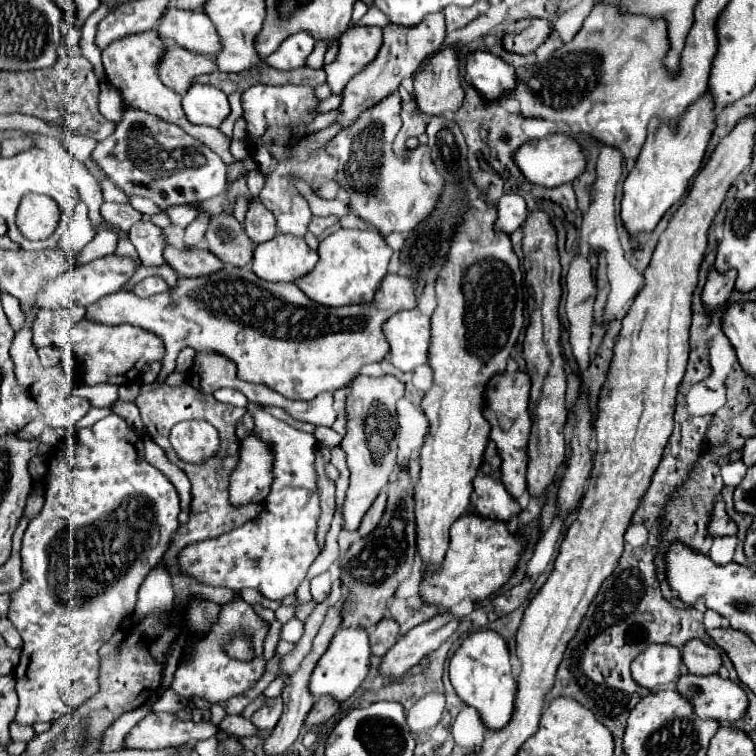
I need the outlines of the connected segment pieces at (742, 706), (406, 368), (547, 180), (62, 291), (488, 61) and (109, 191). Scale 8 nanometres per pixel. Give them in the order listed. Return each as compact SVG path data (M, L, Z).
M683 674L675 688L693 700L693 708L699 718L735 722L743 718L749 706L745 690L729 678L721 676Z
M417 308L403 310L383 324L383 332L391 346L391 364L401 372L411 372L429 360L431 326L429 316Z
M549 134L545 138L525 142L517 150L515 164L521 168L521 172L525 174L525 178L529 182L553 188L553 186L561 186L561 184L567 184L567 182L573 182L575 178L579 178L585 172L587 160L575 138L565 136L565 134Z
M103 256L97 260L91 260L85 264L85 268L77 268L77 272L65 272L57 276L57 280L51 280L41 288L37 294L37 308L73 308L73 306L89 306L97 302L101 296L113 294L123 290L123 286L131 280L131 276L137 272L139 262L129 258L129 256Z
M477 50L467 56L467 80L487 100L499 100L517 84L517 72L499 56Z
M105 178L105 188L103 188L103 198L105 200L115 200L115 202L127 202L125 192L121 192L109 178Z

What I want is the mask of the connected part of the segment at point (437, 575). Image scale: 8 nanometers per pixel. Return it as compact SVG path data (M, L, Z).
M465 514L461 516L457 522L453 522L451 526L451 542L449 542L449 550L445 552L445 560L435 566L433 570L429 570L419 584L419 596L425 604L433 604L433 606L443 606L445 610L451 610L455 604L459 604L461 600L469 598L473 602L487 598L491 592L497 592L513 574L513 568L521 556L521 550L525 546L523 538L517 538L515 534L507 532L507 524L499 522L499 520L485 520L481 516L473 516L473 514Z

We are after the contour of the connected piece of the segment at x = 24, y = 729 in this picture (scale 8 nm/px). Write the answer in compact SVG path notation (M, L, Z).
M11 722L9 732L11 732L11 738L15 738L15 740L25 740L25 742L29 742L29 740L35 736L35 732L33 732L31 726L21 726L21 724L17 726L15 722Z

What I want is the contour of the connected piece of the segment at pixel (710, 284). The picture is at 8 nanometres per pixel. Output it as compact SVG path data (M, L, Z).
M711 270L709 272L707 284L703 288L703 304L705 308L709 308L709 312L725 306L725 302L729 300L729 294L735 288L735 278L737 278L737 270L729 270L729 272Z

